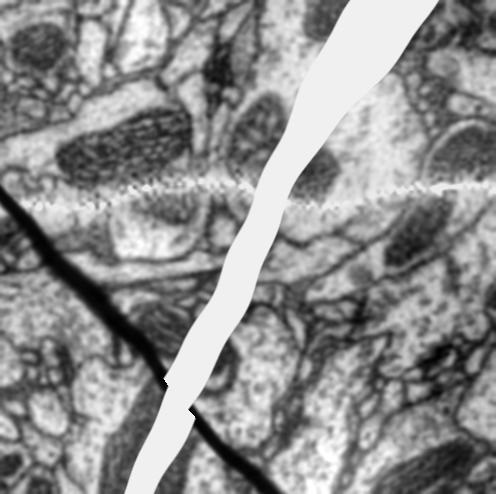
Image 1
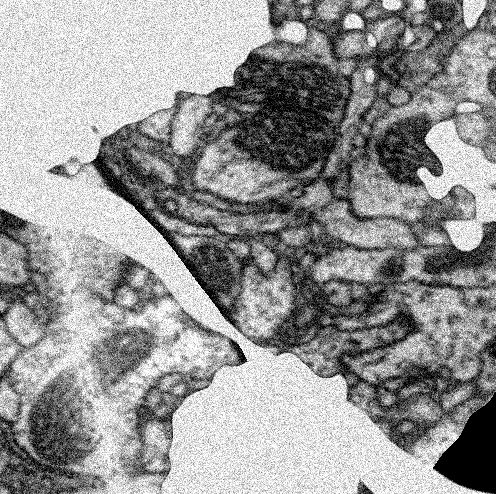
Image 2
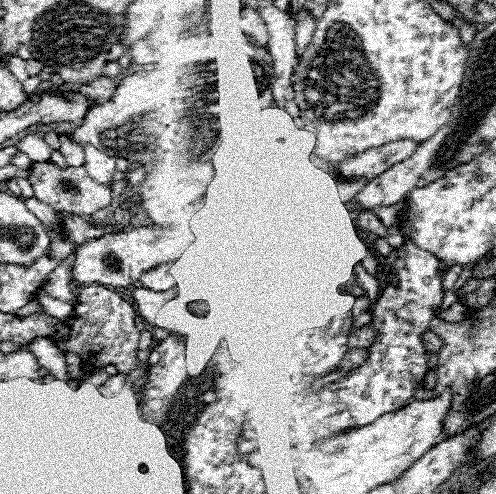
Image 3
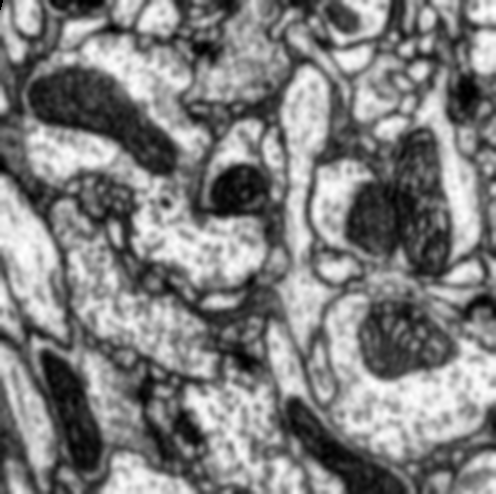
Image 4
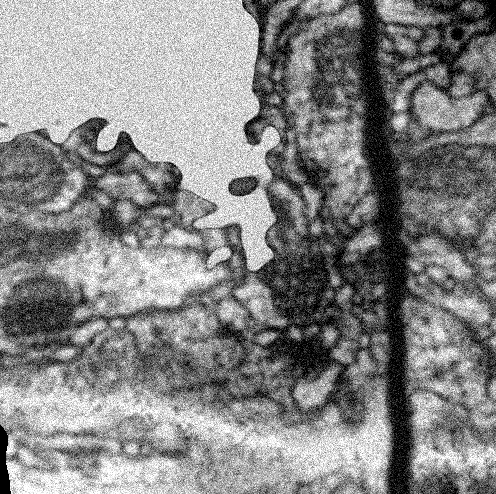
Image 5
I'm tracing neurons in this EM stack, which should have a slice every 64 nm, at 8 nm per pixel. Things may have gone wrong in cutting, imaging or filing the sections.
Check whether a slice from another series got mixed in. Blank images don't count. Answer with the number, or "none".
5

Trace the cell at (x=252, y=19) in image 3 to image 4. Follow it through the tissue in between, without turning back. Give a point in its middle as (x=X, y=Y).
(x=468, y=273)

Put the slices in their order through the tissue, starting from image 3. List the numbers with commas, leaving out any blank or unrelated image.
3, 4, 1, 2

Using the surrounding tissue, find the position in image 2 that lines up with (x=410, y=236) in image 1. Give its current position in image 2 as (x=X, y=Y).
(x=457, y=259)

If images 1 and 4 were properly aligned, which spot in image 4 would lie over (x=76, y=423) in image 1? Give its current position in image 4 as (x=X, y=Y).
(x=140, y=44)

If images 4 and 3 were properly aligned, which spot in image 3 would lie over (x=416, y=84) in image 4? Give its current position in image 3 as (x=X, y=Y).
(x=56, y=158)

